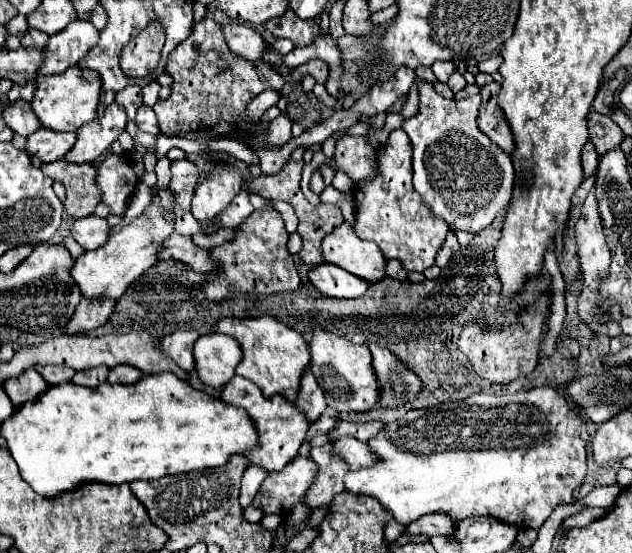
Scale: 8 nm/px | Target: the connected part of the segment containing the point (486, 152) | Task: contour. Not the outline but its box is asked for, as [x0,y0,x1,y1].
[402,83,514,233]

